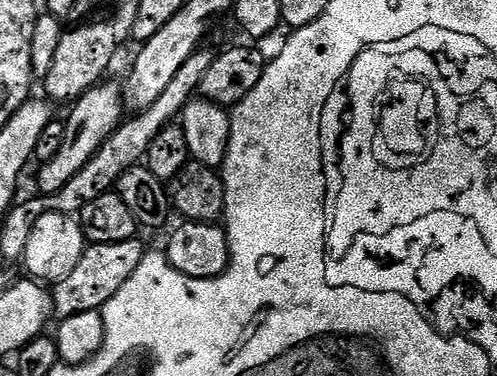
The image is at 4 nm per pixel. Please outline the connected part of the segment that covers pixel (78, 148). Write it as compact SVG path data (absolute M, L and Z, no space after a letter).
M109 81L101 82L99 85L89 89L82 98L75 100L71 104L68 119L63 120L64 136L62 137L62 149L58 149L58 153L54 157L50 157L50 161L39 164L38 170L40 170L40 176L37 177L36 183L40 186L38 189L40 195L56 194L79 170L82 169L91 157L94 156L97 150L102 146L104 142L116 131L116 128L120 126L122 120L125 118L125 110L123 106L122 91L119 86L116 87Z

